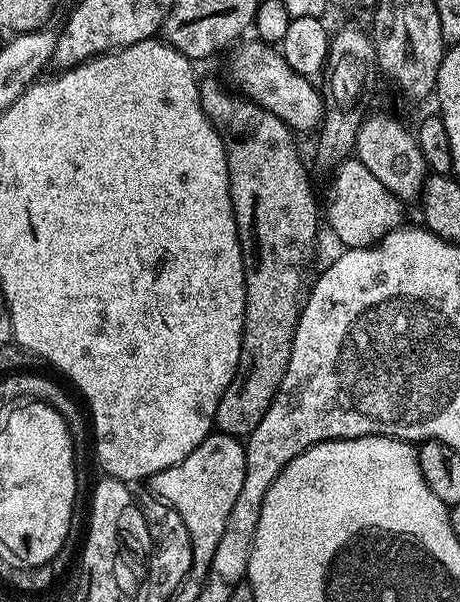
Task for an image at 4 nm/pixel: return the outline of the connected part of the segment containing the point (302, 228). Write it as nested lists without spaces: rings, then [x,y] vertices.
[[[205,78],[199,80],[201,106],[205,110],[207,121],[222,136],[223,145],[227,151],[229,194],[237,222],[239,245],[243,251],[243,263],[249,266],[246,269],[245,278],[241,358],[233,382],[229,382],[225,394],[221,394],[221,402],[217,406],[215,415],[215,428],[227,436],[246,438],[253,430],[257,430],[257,422],[265,418],[265,410],[269,410],[273,398],[279,393],[283,375],[289,366],[295,325],[299,322],[301,311],[299,290],[303,282],[303,263],[311,252],[311,242],[315,238],[321,210],[315,206],[314,190],[307,185],[307,168],[303,165],[298,150],[295,149],[291,138],[292,129],[269,110],[257,106],[252,100],[234,91],[231,92],[226,92],[215,80],[205,80]]]

